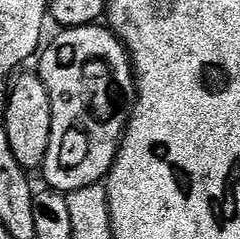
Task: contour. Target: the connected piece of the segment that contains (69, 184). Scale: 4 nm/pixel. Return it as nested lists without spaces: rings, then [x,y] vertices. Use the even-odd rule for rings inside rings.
[[[105,25],[70,27],[62,30],[40,52],[39,74],[51,97],[51,145],[43,164],[45,179],[54,191],[68,193],[98,186],[108,176],[117,160],[117,150],[137,97],[137,80],[133,78],[133,61],[120,39]]]

